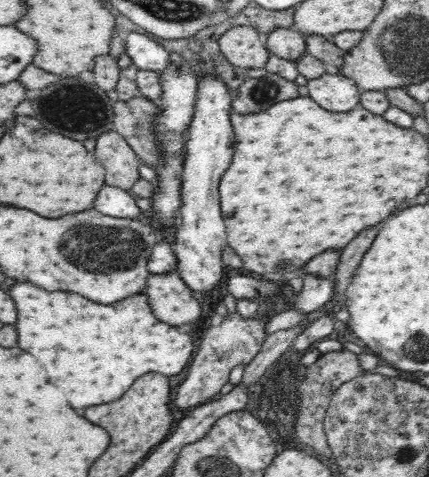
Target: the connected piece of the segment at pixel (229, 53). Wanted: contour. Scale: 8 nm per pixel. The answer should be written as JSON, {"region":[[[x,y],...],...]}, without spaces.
{"region":[[[234,26],[219,37],[219,49],[230,65],[246,72],[265,68],[272,53],[259,39],[259,32],[251,26]]]}

